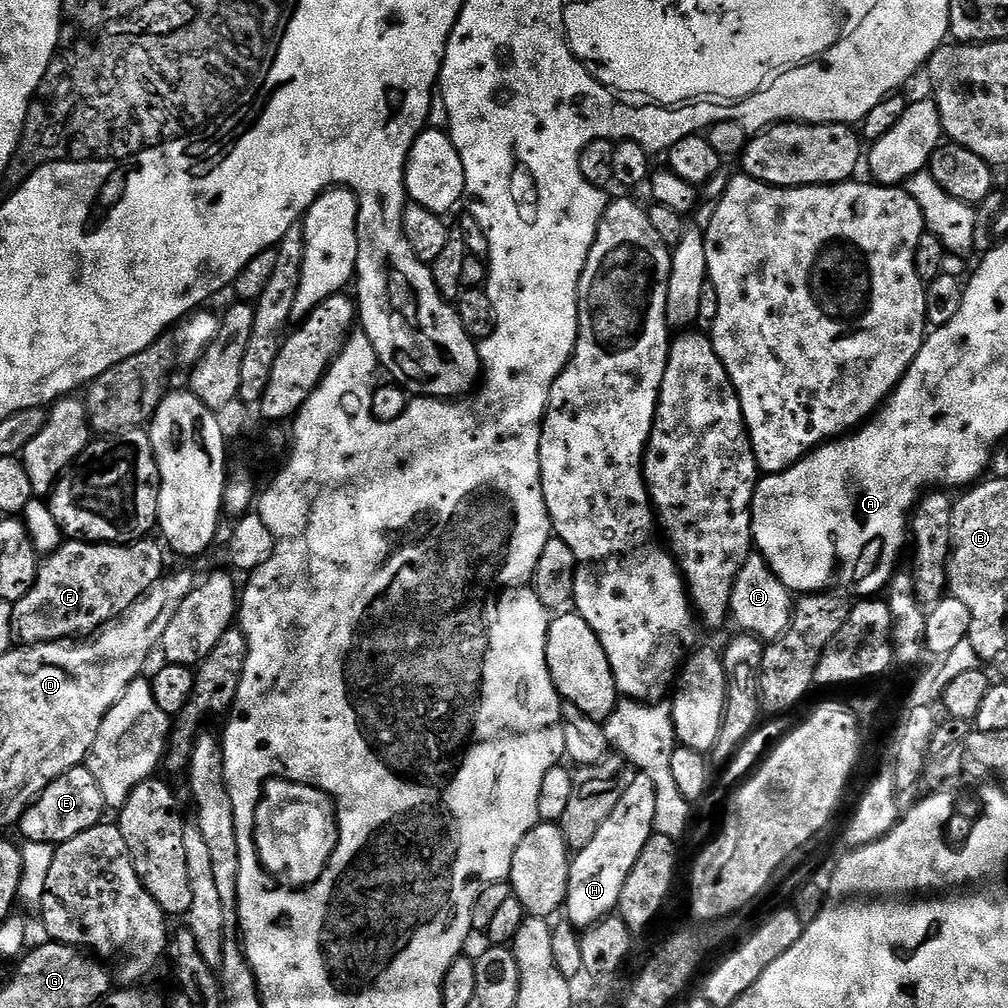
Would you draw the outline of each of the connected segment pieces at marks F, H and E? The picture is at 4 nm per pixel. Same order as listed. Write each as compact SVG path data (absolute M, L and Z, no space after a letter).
M145 538L135 540L132 544L90 544L87 540L61 543L56 551L47 553L39 561L34 586L12 606L15 639L27 646L64 642L69 638L88 638L112 621L120 619L135 600L147 594L165 575L165 549L154 541L155 539Z
M638 774L634 778L634 782L630 782L626 794L622 794L618 806L614 806L614 814L610 814L610 818L606 818L606 822L602 822L598 834L594 834L594 842L583 845L573 855L568 896L564 899L564 908L566 913L568 912L566 920L573 928L577 930L593 928L600 920L613 915L619 909L622 886L626 886L626 878L630 874L630 870L634 870L634 862L638 862L638 854L642 854L642 846L646 846L646 842L650 842L650 838L654 834L655 805L654 782L649 776Z
M85 766L66 770L42 794L33 800L32 805L22 814L18 831L23 839L30 843L50 843L55 846L64 844L70 838L90 830L95 824L105 819L106 807L102 789L96 778Z

